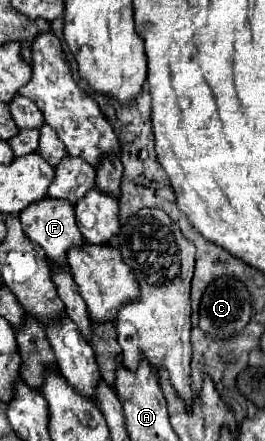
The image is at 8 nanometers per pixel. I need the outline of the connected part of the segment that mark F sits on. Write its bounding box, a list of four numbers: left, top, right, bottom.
[19,197,83,265]

